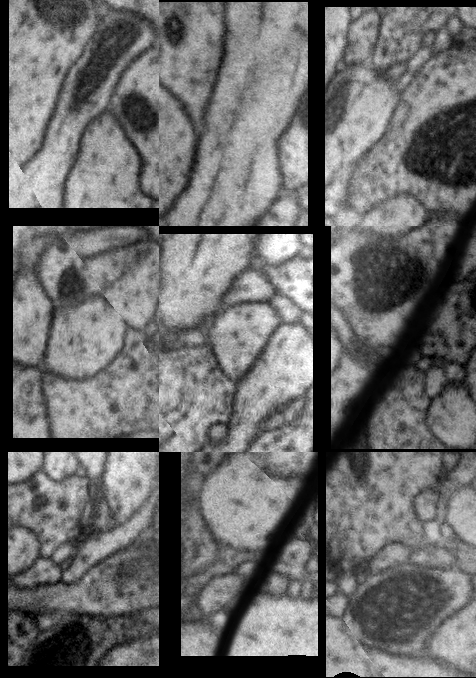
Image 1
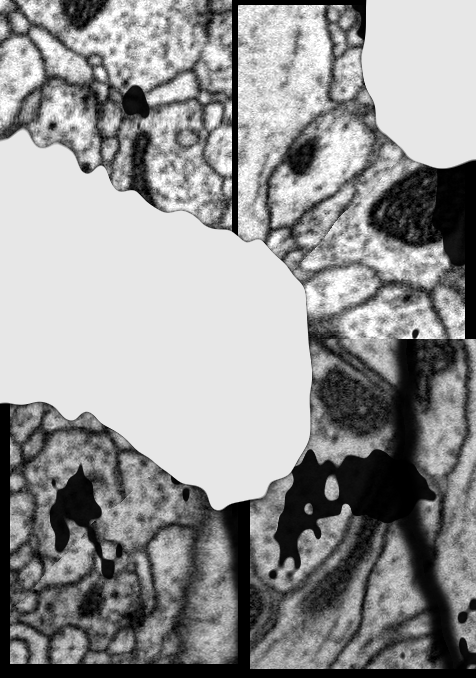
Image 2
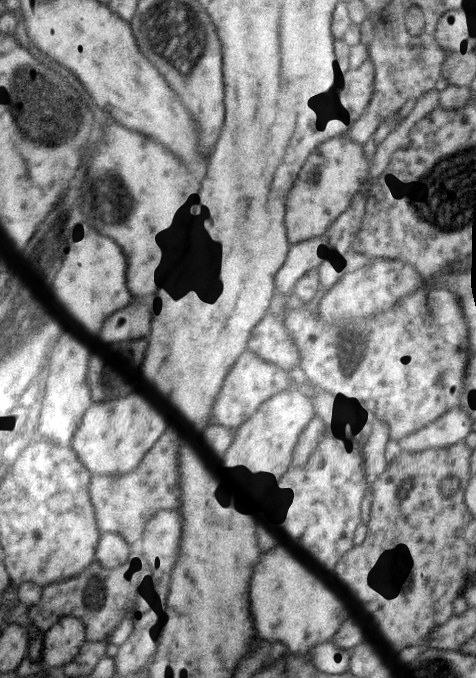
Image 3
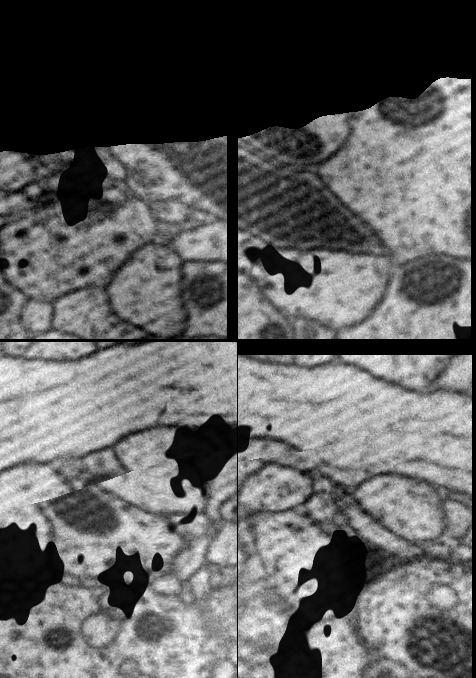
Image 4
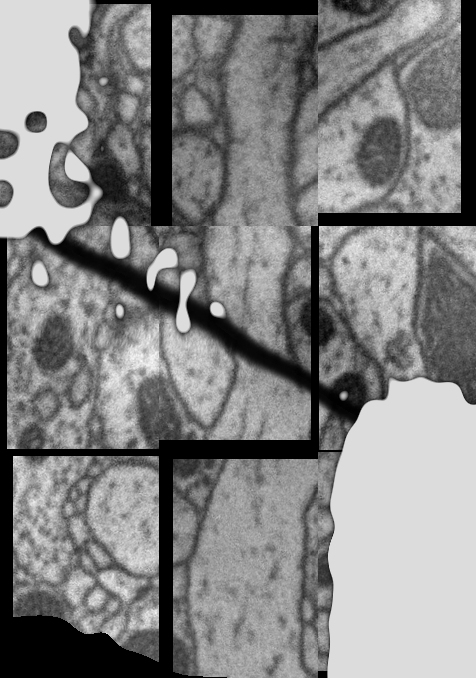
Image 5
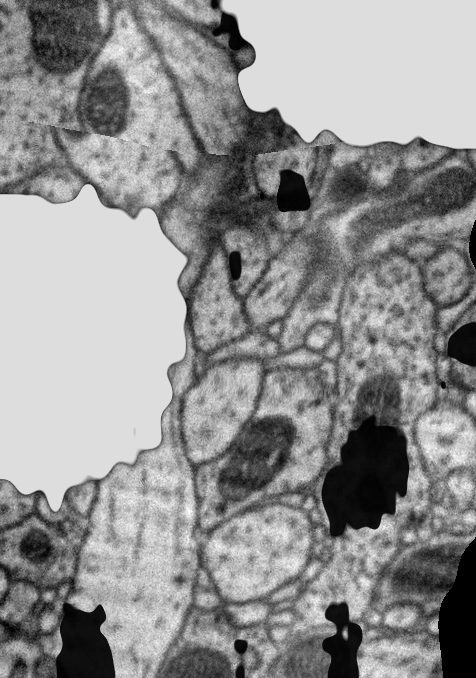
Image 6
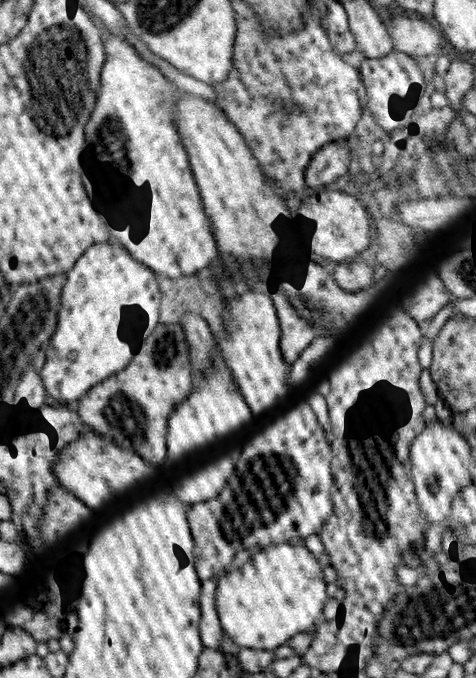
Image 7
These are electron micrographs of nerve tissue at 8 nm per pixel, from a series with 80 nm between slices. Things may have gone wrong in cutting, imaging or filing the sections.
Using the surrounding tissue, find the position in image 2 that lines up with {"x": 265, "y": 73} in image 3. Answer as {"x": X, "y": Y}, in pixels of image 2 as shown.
{"x": 250, "y": 60}

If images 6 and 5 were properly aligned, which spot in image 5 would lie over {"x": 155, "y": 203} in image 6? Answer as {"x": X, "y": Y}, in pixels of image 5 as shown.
{"x": 288, "y": 226}

